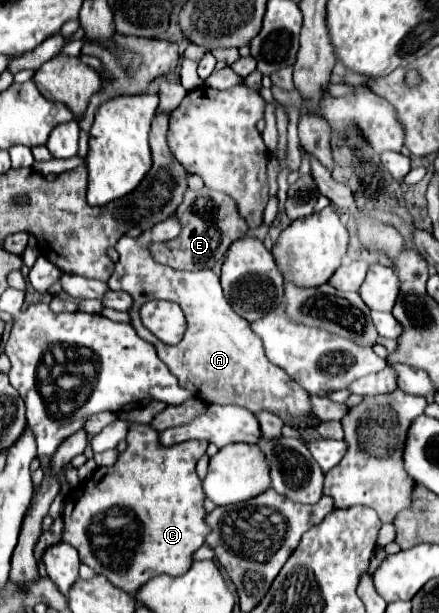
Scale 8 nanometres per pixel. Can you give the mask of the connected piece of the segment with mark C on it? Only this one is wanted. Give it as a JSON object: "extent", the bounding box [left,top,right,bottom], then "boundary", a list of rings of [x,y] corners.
{"extent":[62,423,208,595],"boundary":[[[134,423],[128,431],[128,437],[126,437],[126,451],[122,451],[116,459],[116,463],[112,467],[98,467],[94,471],[94,475],[84,481],[80,487],[76,487],[74,491],[68,493],[66,501],[64,501],[64,511],[62,511],[62,519],[64,519],[64,533],[62,533],[62,541],[76,547],[78,549],[78,555],[80,555],[80,561],[86,563],[90,569],[94,569],[96,573],[102,573],[108,577],[108,581],[120,589],[124,589],[126,593],[134,595],[146,581],[150,581],[152,577],[156,575],[184,575],[190,565],[192,565],[192,553],[204,545],[204,537],[208,535],[208,525],[204,525],[204,491],[202,491],[202,481],[200,477],[196,475],[196,463],[198,459],[206,453],[206,447],[208,443],[206,441],[184,441],[184,443],[176,443],[176,445],[170,445],[170,447],[164,447],[158,439],[158,431],[152,429],[150,425],[140,425],[140,423]]]}

